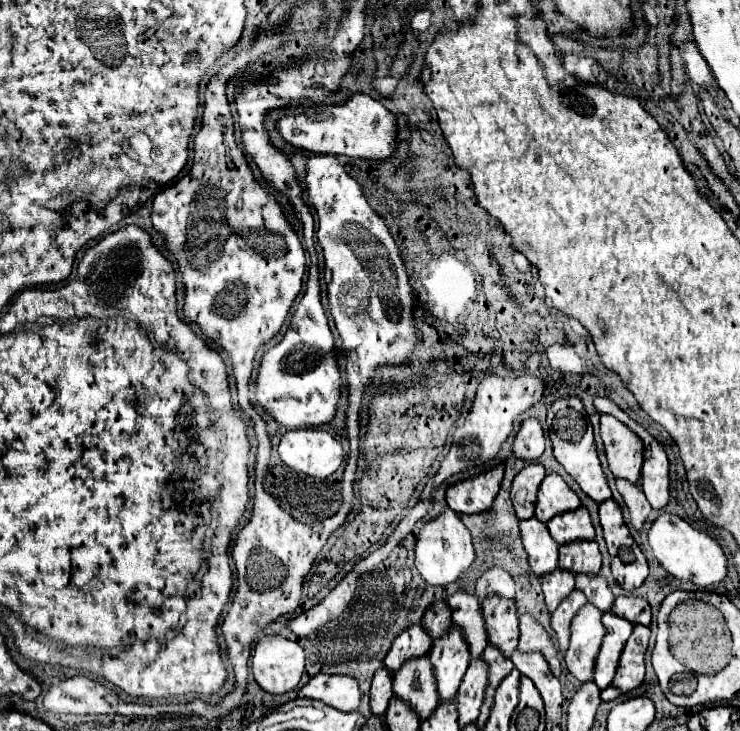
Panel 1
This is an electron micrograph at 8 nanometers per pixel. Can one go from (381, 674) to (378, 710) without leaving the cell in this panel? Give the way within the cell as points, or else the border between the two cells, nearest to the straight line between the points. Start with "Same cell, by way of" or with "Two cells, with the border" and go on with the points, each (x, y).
Same cell, by way of (386, 686)

